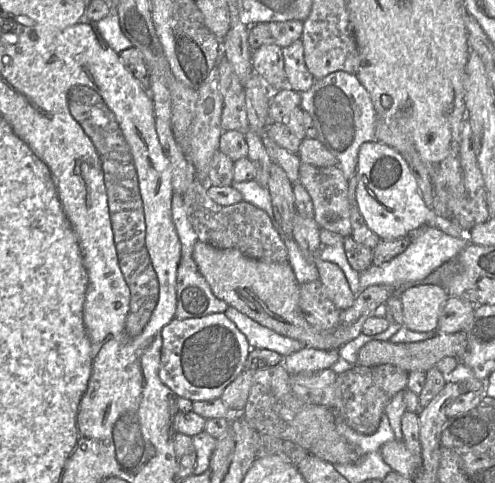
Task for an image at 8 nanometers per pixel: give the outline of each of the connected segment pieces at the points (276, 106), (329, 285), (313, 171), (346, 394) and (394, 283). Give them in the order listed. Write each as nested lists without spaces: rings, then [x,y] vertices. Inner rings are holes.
[[[288,86],[272,92],[269,109],[270,122],[283,124],[303,141],[306,138],[306,131],[301,111],[304,111],[301,107],[301,93]]]
[[[317,257],[314,261],[319,272],[319,280],[335,307],[344,311],[353,306],[356,296],[352,293],[345,274],[339,266],[322,261]]]
[[[306,163],[300,165],[300,183],[311,197],[314,207],[314,220],[320,229],[329,230],[343,238],[352,235],[351,204],[348,195],[349,180],[336,166],[317,167]]]
[[[354,365],[350,370],[337,375],[337,397],[341,400],[340,414],[349,427],[360,434],[374,434],[380,424],[381,416],[393,396],[408,387],[408,373],[391,365]]]
[[[433,226],[423,227],[420,231],[413,233],[410,246],[390,262],[381,266],[372,265],[360,274],[361,289],[373,285],[389,285],[395,288],[396,292],[419,285],[430,273],[438,269],[446,262],[456,256],[468,245],[466,238],[451,236],[441,229]]]

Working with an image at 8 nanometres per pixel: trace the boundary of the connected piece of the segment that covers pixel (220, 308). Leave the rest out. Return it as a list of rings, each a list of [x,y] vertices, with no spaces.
[[[181,257],[176,280],[175,318],[199,318],[224,313],[228,305],[217,298],[200,273],[193,257]]]

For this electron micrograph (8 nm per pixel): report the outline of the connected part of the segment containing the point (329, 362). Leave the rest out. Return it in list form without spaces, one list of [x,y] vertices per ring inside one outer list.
[[[303,348],[282,359],[284,368],[289,375],[299,373],[315,373],[330,368],[339,358],[336,350],[324,351]]]

